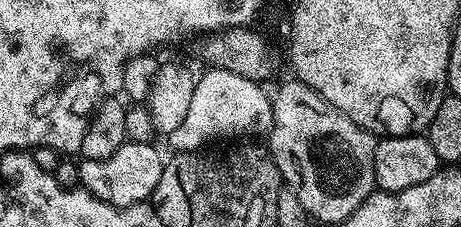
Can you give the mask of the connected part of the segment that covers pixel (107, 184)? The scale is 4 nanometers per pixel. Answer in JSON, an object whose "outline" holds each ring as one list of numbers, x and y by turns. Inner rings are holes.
{"outline":[[127,141,120,149,113,151,113,155,109,155,107,159,80,160,79,184,94,197,107,201,115,209,144,204,154,193,165,164,165,157,162,157,155,148,154,144]]}

